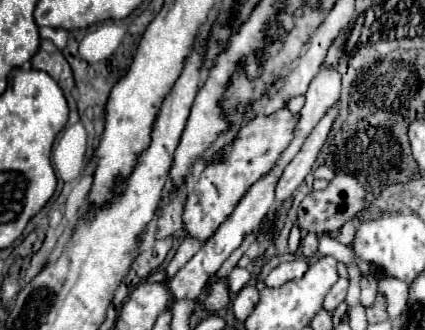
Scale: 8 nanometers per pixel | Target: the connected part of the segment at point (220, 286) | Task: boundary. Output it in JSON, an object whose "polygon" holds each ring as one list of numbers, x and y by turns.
{"polygon":[[217,274,211,276,209,282,211,282,211,288,207,298,203,300,203,308,207,312,219,312,229,304,229,282,227,278,219,278]]}

